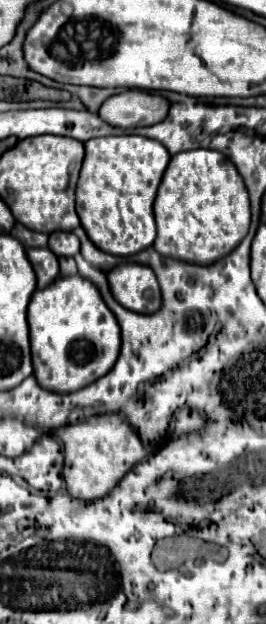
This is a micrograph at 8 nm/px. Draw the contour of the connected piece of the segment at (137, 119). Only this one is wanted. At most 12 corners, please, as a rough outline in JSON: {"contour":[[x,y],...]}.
{"contour":[[130,89],[98,115],[114,127],[156,125],[170,101]]}

